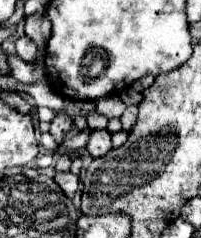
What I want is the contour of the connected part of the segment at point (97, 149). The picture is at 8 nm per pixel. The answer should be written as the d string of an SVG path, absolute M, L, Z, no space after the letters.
M93 130L87 142L87 150L91 158L101 158L111 150L111 134L107 130Z

